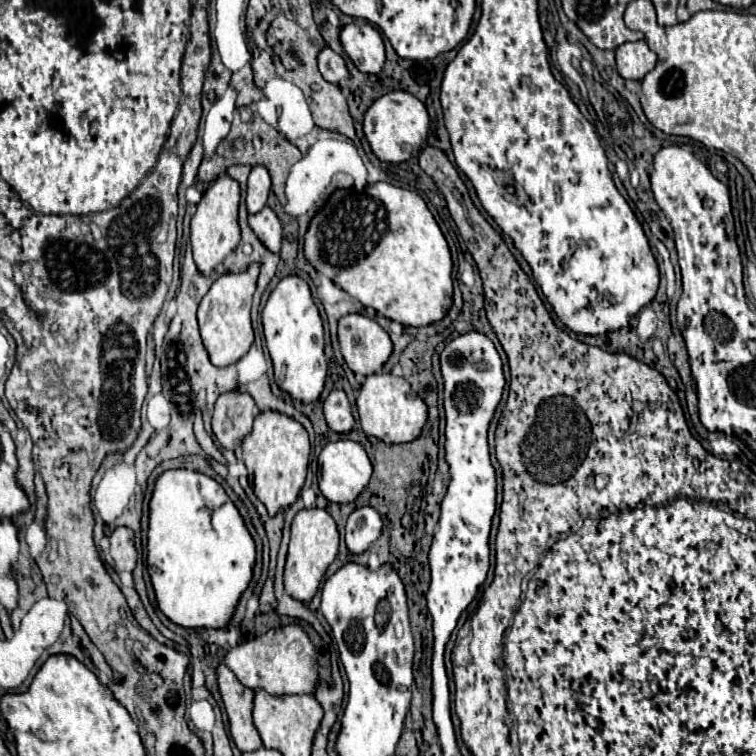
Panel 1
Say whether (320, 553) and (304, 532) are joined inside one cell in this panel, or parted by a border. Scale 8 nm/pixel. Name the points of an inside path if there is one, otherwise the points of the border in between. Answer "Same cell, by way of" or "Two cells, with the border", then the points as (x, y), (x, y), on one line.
Same cell, by way of (312, 541)

